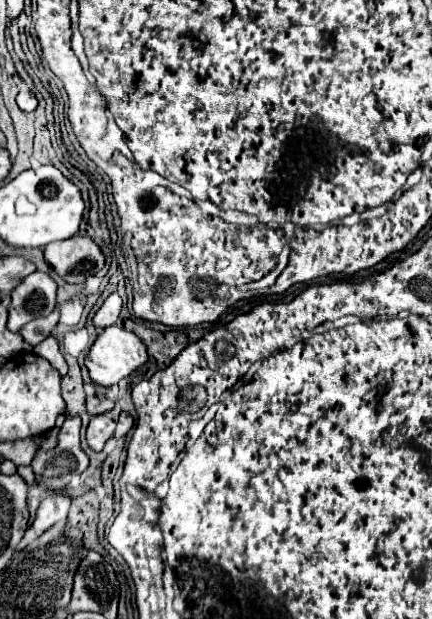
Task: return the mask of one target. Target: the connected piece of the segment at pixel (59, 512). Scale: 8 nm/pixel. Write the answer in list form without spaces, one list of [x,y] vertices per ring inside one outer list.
[[[62,493],[42,499],[42,503],[40,503],[38,511],[36,511],[36,519],[32,523],[36,535],[42,535],[58,519],[66,519],[68,517],[68,507],[70,507],[70,497],[66,497]]]

